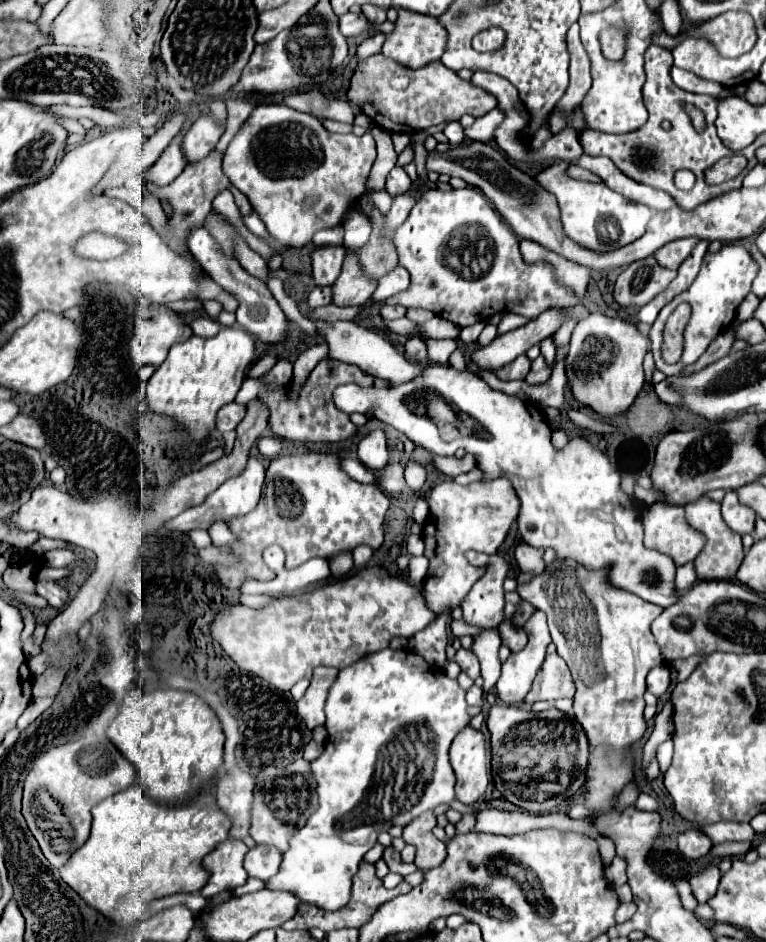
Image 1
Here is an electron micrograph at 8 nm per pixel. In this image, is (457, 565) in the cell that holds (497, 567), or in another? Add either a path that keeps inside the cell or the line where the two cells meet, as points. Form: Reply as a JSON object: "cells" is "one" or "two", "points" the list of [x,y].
{"cells":"two","points":[[467,594],[485,575],[485,568],[472,565],[467,560],[466,553],[471,550],[487,553],[489,556],[500,553]]}

